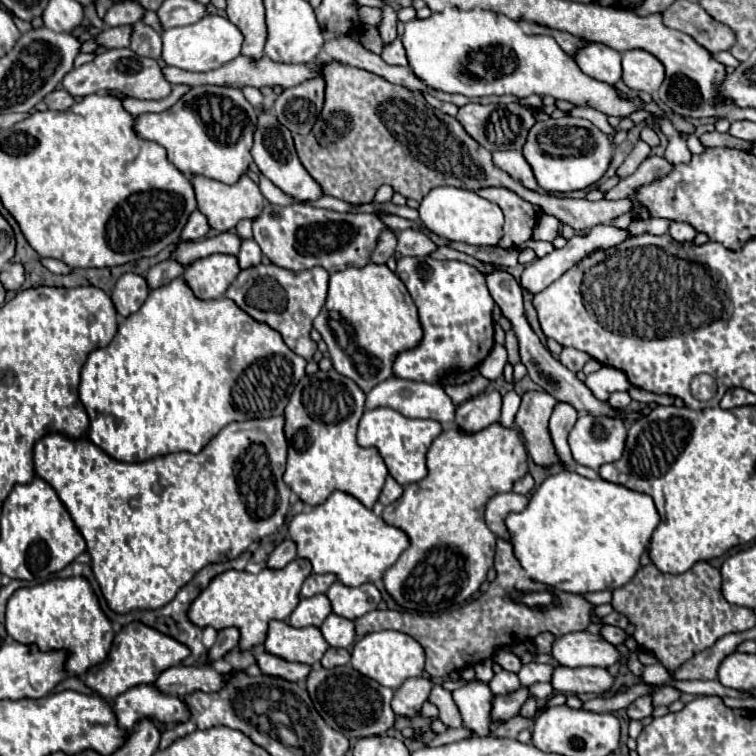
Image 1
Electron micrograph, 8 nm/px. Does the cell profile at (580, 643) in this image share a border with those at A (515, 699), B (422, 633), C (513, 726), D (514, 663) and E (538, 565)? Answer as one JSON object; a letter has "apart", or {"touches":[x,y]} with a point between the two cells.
{"A":"apart","B":{"touches":[569,632]},"C":"apart","D":"apart","E":"apart"}

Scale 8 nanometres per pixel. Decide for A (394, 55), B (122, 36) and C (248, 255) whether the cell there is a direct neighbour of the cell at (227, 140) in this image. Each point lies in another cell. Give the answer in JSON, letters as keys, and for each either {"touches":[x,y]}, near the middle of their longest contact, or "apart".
{"A":"apart","B":"apart","C":"apart"}

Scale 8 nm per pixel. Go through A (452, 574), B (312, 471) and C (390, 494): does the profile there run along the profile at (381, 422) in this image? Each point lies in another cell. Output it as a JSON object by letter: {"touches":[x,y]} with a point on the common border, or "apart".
{"A":{"touches":[426,460]},"B":{"touches":[370,446]},"C":{"touches":[395,480]}}

